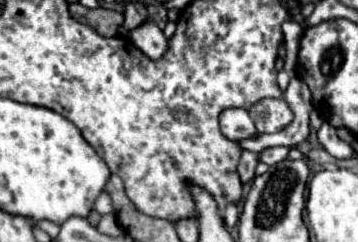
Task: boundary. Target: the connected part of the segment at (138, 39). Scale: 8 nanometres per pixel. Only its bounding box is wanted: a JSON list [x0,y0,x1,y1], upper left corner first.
[130,21,168,61]

